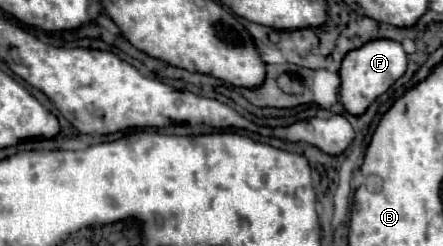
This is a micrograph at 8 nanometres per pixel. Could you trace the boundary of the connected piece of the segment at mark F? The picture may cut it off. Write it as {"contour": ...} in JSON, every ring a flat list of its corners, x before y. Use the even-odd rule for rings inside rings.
{"contour":[[367,41,363,49,353,49,341,61,341,87,339,87,339,101,351,115,361,115,367,107,385,93,407,69,407,53,403,51,399,41]]}

